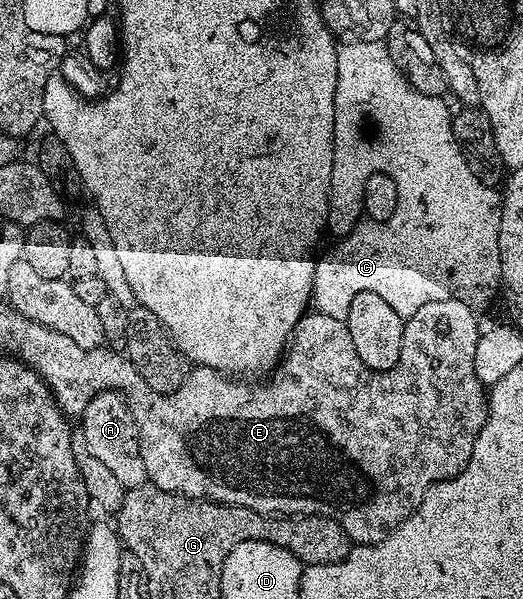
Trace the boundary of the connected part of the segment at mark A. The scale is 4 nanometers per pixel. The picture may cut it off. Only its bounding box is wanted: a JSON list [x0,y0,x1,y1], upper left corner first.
[81,389,147,489]

